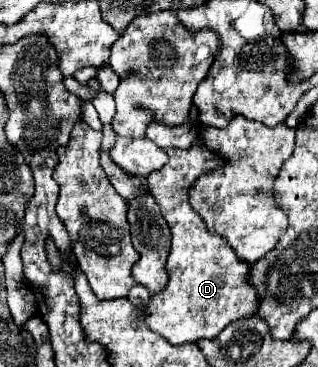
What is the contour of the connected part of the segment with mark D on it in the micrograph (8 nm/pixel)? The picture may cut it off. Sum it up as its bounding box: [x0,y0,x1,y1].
[143,143,259,345]

